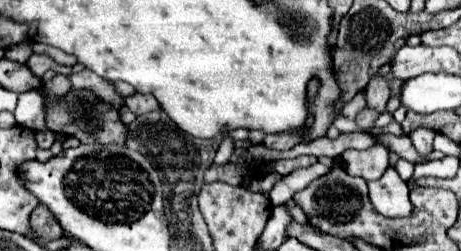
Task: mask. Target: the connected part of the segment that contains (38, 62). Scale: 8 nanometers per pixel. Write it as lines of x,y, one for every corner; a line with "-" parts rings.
31,54
31,58
27,60
27,66
31,68
31,72
35,72
35,76
43,76
47,70
53,70
57,74
60,73
67,76
72,74
72,67
57,64
47,54

